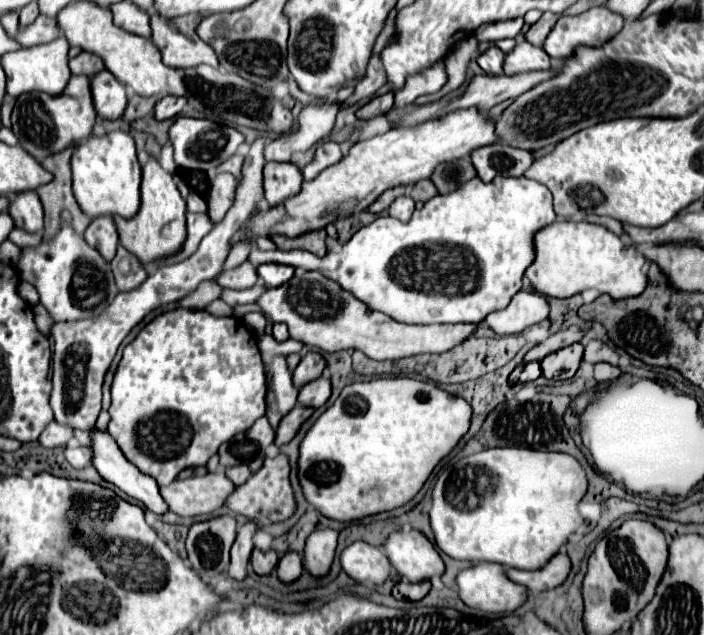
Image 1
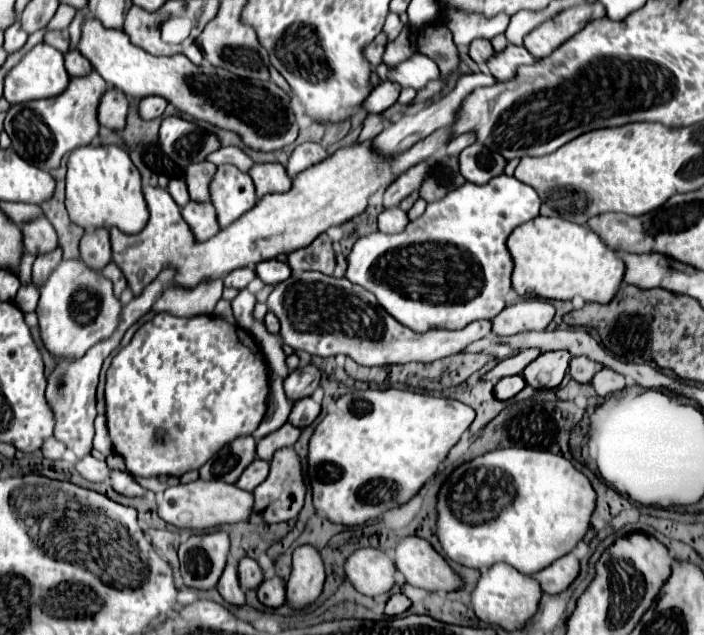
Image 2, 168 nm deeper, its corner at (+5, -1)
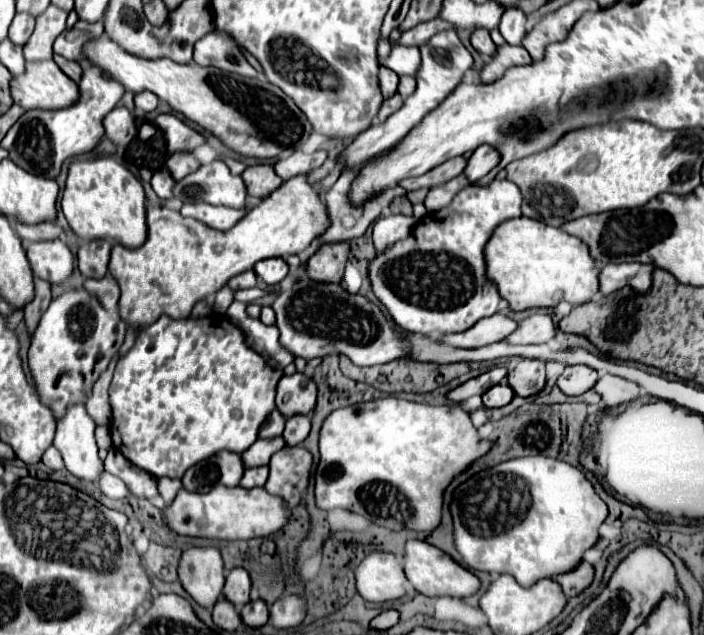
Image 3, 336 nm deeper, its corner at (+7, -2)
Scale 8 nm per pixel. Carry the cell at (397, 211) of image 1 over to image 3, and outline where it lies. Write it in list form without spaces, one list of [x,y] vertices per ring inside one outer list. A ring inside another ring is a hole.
[[[382,216],[374,222],[374,246],[378,252],[382,252],[384,248],[388,248],[390,244],[406,238],[412,228],[414,228],[416,220],[412,216]]]

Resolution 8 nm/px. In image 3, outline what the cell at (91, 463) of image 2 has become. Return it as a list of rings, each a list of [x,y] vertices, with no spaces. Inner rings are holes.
[[[106,470],[100,474],[100,482],[96,482],[96,484],[108,498],[126,498],[130,494],[126,484],[120,478],[108,474]]]

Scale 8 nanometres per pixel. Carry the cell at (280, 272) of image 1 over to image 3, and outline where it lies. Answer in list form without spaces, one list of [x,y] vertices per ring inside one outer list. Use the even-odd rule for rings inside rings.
[[[268,258],[254,264],[254,272],[258,278],[262,278],[266,284],[278,284],[288,274],[288,264],[282,258]]]

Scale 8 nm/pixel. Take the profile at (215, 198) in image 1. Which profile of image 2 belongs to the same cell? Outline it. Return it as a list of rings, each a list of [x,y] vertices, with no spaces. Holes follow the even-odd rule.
[[[202,161],[202,163],[192,163],[186,167],[186,185],[188,185],[188,193],[194,201],[210,201],[210,191],[208,191],[208,183],[210,177],[214,175],[216,165],[212,165],[210,161]]]

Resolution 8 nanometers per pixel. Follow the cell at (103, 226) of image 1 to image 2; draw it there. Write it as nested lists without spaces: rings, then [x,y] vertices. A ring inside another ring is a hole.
[[[108,229],[86,231],[80,241],[80,257],[90,269],[102,271],[112,261]]]

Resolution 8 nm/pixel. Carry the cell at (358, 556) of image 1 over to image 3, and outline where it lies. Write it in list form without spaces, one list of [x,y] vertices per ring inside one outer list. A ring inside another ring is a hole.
[[[370,552],[354,570],[356,590],[366,602],[396,600],[404,594],[402,564],[390,552]]]

